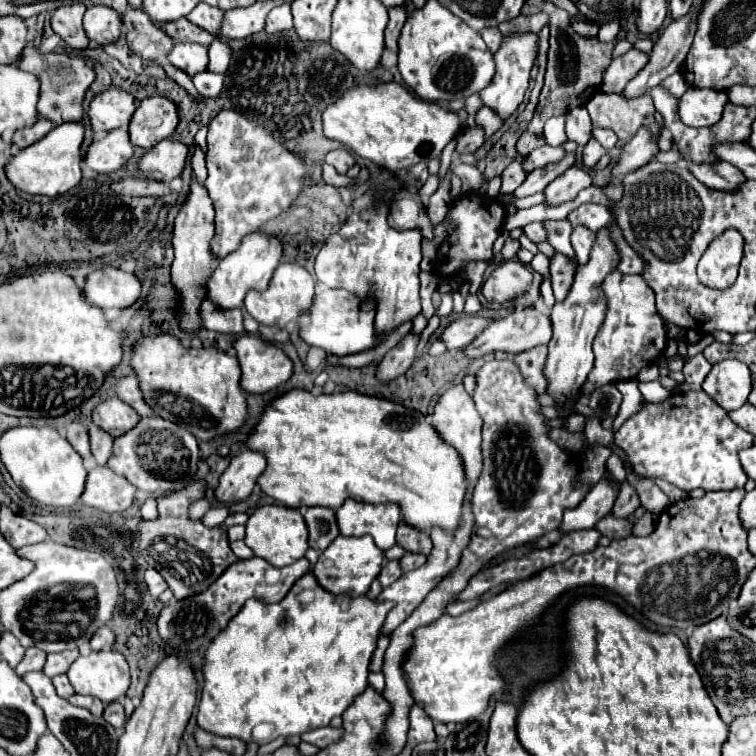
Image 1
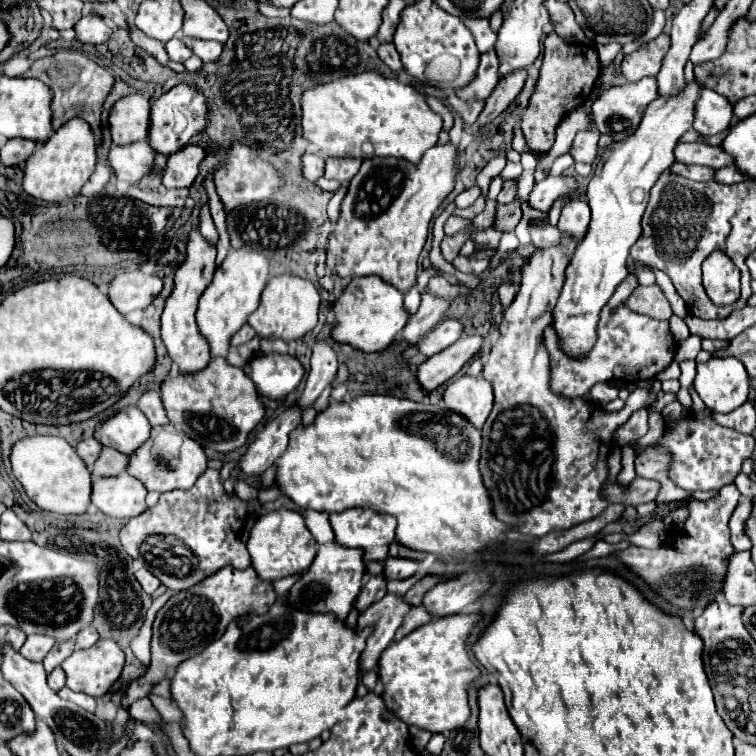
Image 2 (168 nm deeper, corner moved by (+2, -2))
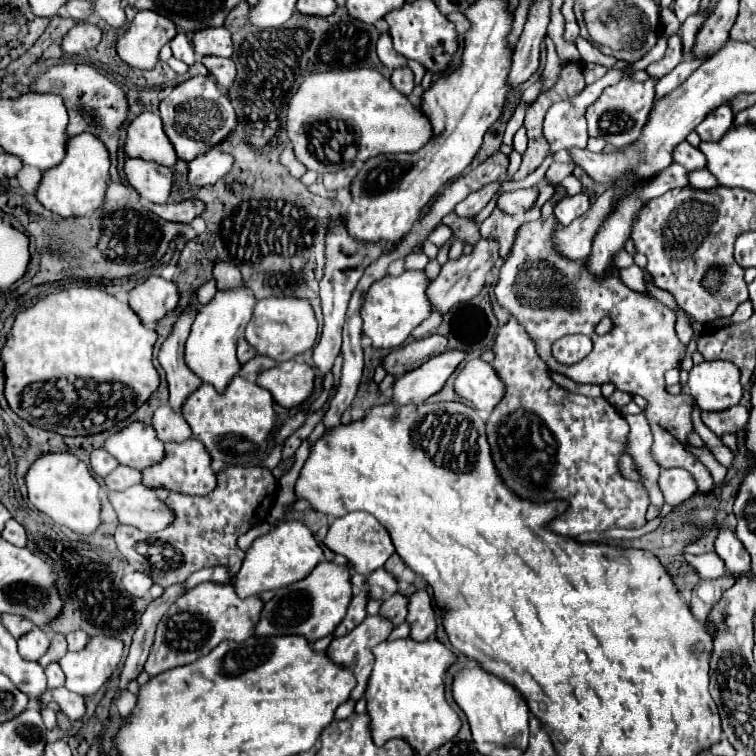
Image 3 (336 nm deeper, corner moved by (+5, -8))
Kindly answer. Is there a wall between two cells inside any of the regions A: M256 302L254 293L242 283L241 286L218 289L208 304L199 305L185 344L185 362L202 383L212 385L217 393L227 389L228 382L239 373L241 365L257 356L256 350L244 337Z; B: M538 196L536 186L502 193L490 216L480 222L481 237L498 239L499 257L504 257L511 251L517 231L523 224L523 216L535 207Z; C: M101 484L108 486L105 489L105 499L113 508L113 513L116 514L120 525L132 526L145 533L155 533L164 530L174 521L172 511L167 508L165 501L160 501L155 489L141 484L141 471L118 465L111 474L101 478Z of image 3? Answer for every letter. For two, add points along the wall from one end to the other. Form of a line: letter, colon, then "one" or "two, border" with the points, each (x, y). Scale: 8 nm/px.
A: two, border (243, 336), (236, 342), (236, 358), (241, 364)
B: two, border (496, 208), (510, 214), (520, 214), (522, 216)
C: two, border (140, 483), (135, 483), (123, 490), (109, 490), (106, 492)

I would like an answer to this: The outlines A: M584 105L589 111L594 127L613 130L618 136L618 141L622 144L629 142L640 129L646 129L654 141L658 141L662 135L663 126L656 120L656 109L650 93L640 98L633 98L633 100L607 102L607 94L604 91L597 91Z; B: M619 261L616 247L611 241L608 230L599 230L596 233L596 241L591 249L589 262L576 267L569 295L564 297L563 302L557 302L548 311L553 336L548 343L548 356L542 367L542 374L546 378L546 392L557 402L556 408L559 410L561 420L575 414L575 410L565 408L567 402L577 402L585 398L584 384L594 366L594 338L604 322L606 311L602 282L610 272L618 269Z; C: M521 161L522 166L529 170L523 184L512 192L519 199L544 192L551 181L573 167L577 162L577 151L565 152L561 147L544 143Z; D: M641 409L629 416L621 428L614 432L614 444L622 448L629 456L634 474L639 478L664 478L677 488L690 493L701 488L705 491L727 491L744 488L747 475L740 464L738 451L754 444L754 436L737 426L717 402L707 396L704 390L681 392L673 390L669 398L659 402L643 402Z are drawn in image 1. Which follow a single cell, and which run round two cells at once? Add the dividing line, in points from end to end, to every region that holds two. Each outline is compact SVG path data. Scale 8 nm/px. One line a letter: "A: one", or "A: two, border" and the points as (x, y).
A: one
B: one
C: two, border (564, 151), (557, 160), (529, 169)
D: one

